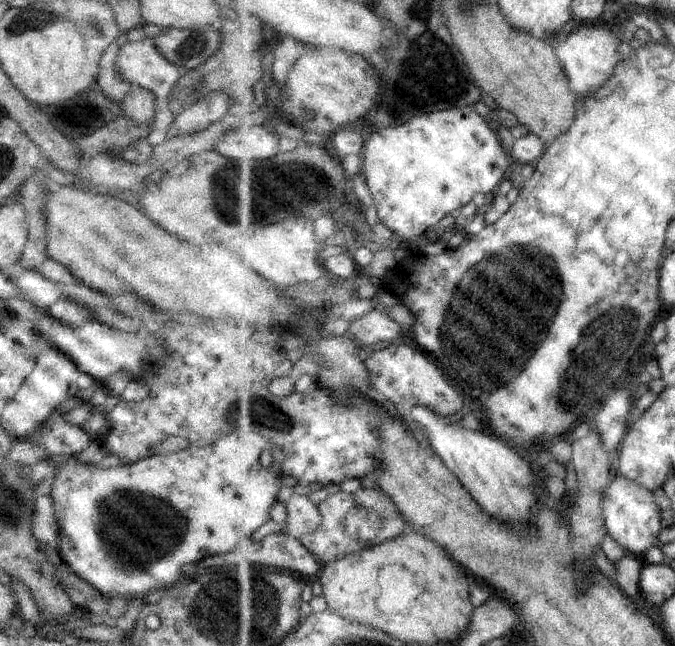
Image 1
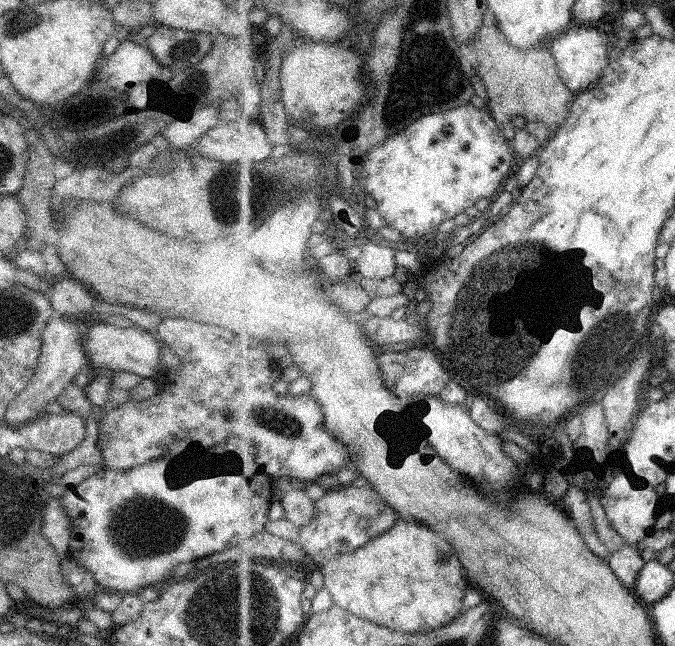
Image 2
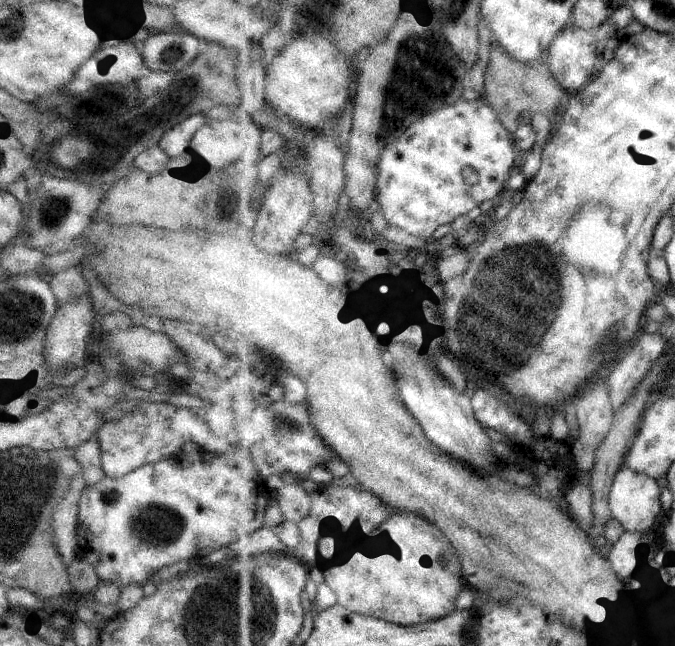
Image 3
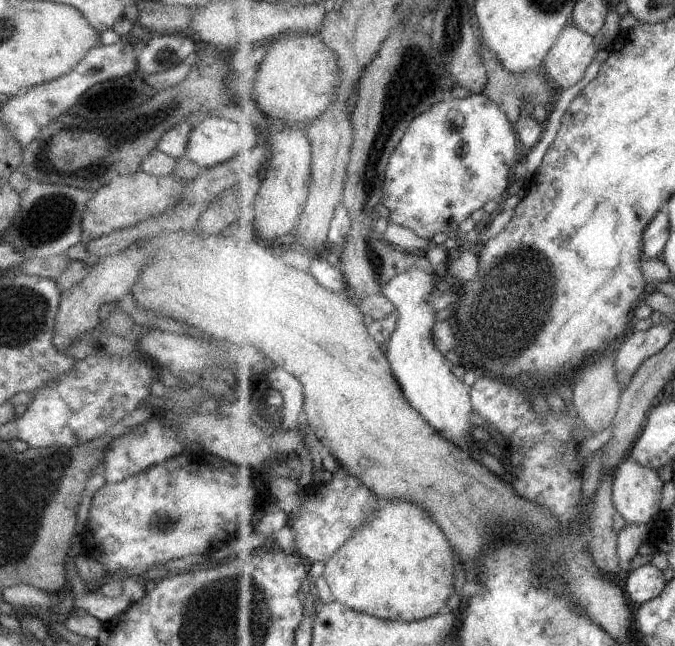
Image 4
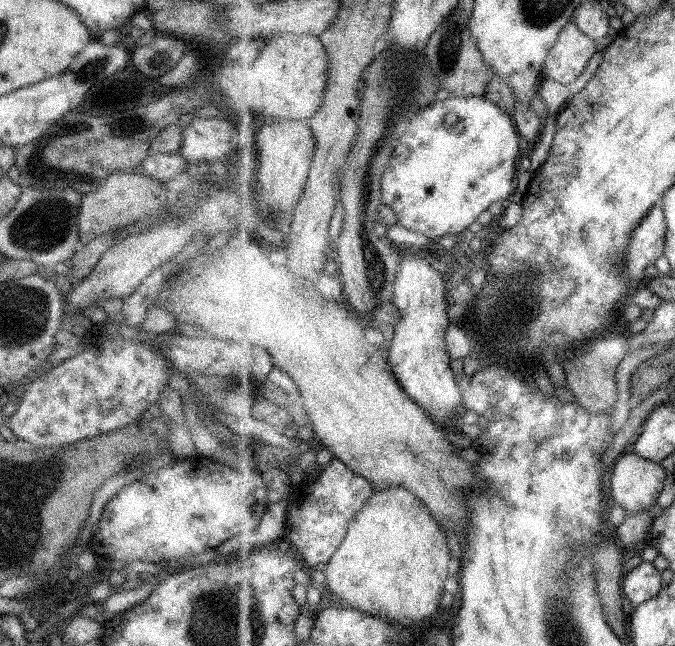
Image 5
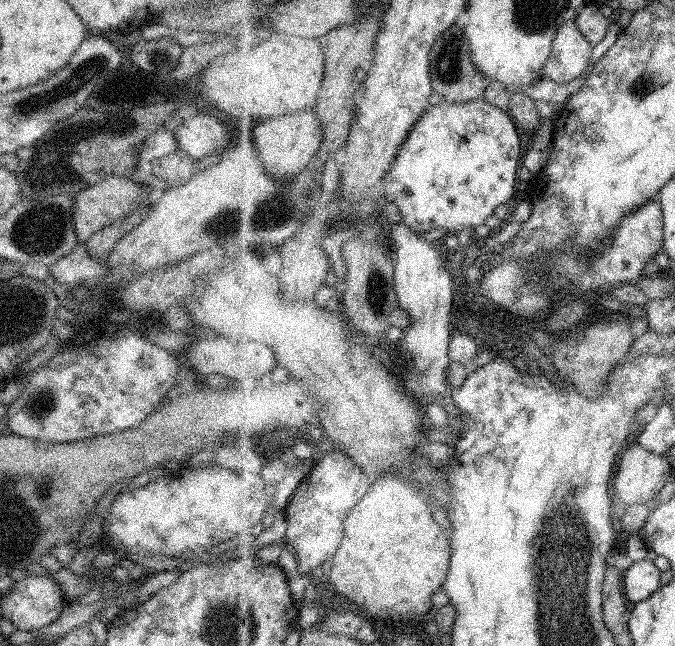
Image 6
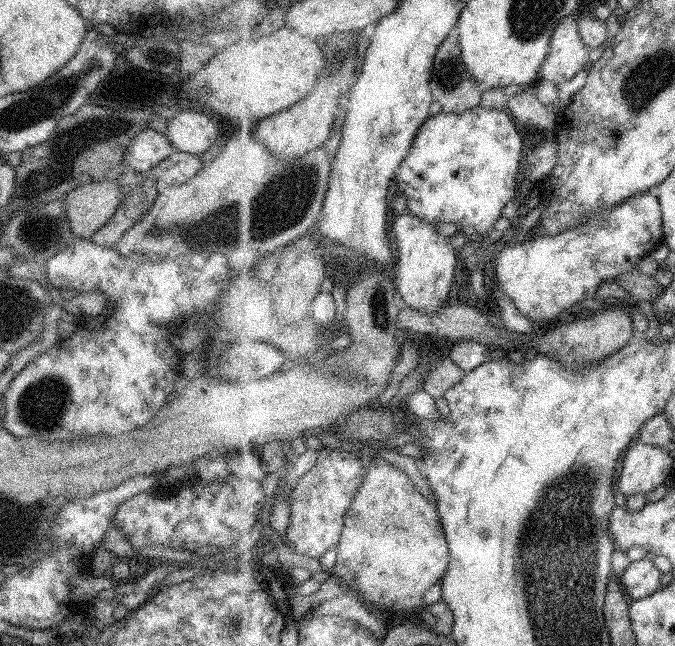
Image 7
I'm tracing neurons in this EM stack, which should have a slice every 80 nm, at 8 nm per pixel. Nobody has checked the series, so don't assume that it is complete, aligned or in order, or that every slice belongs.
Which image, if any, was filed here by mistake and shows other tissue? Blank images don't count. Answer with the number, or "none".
none

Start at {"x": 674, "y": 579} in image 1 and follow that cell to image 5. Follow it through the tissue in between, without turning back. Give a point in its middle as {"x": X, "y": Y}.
{"x": 644, "y": 582}

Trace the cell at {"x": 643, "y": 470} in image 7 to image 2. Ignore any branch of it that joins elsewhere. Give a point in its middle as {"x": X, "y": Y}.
{"x": 632, "y": 506}

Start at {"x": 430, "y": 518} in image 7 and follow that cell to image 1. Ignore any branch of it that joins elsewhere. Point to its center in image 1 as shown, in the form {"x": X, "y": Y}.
{"x": 411, "y": 588}

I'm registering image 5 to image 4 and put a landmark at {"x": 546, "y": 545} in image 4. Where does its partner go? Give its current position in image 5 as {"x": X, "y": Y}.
{"x": 546, "y": 545}

